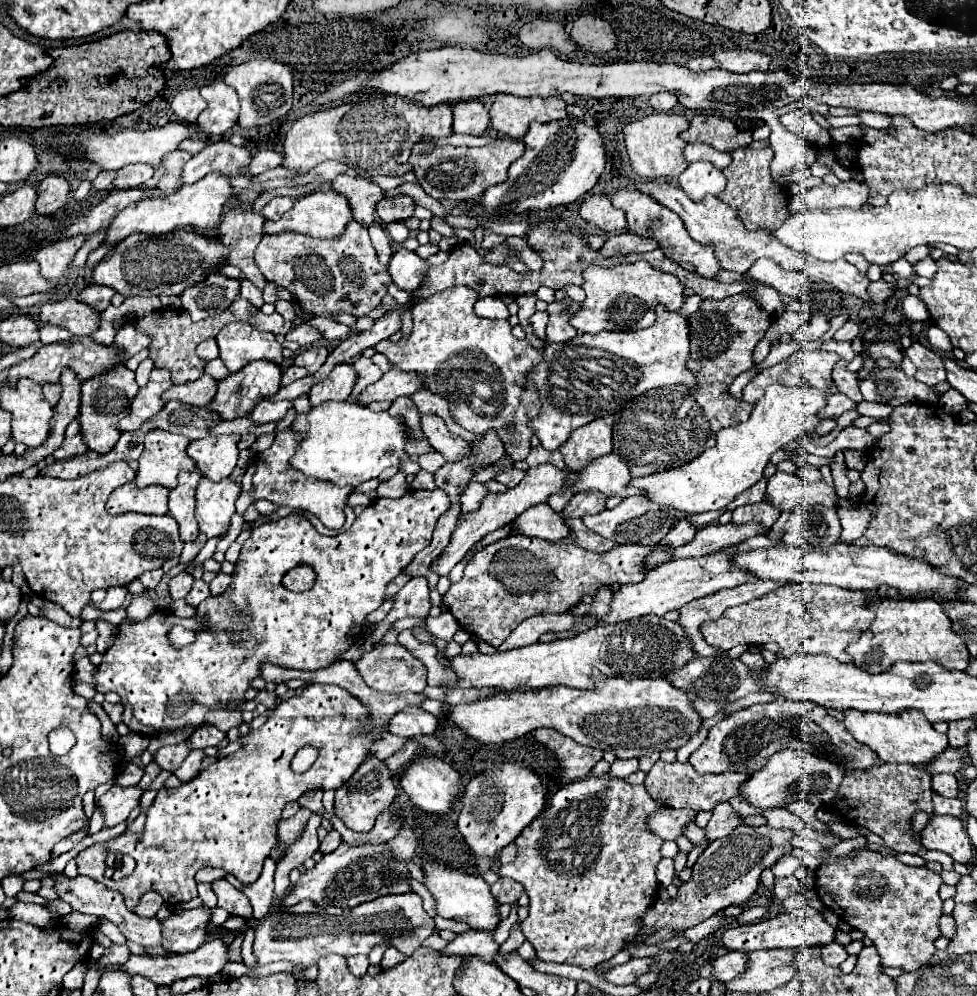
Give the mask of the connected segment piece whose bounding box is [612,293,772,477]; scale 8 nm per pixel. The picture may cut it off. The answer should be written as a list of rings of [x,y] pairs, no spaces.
[[[740,293],[722,301],[706,299],[700,311],[692,313],[688,321],[692,333],[692,355],[688,367],[696,371],[696,377],[700,377],[698,387],[690,389],[686,385],[672,385],[652,389],[632,399],[630,407],[626,407],[616,419],[612,433],[614,453],[628,463],[636,477],[682,467],[696,459],[704,447],[712,447],[716,443],[716,431],[742,423],[750,417],[752,405],[742,399],[734,399],[728,389],[734,377],[754,365],[752,351],[770,327],[772,317],[760,309],[754,299]]]

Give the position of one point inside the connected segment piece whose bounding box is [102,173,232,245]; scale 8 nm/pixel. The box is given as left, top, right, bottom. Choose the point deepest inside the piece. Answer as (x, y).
(199, 205)

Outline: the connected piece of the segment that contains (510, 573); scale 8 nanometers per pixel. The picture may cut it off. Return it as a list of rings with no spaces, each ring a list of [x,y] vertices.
[[[516,533],[480,549],[466,565],[462,581],[452,583],[442,601],[450,609],[454,619],[462,625],[464,631],[480,637],[482,641],[494,647],[500,647],[506,641],[506,637],[512,633],[512,629],[532,615],[566,613],[574,605],[578,605],[586,595],[594,597],[602,585],[614,585],[614,583],[628,585],[628,583],[642,581],[644,557],[654,547],[656,545],[618,545],[608,553],[592,553],[568,541],[550,543],[538,537]]]

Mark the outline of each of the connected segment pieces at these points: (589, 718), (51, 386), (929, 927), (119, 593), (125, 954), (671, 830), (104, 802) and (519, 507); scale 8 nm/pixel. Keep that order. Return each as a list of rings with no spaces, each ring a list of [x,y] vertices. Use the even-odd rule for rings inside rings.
[[[600,677],[598,687],[594,691],[582,691],[572,687],[548,687],[534,693],[496,693],[492,697],[456,705],[450,707],[450,717],[454,723],[466,731],[468,737],[478,739],[482,743],[504,743],[518,737],[524,737],[526,733],[538,729],[538,727],[552,727],[560,731],[562,735],[572,737],[580,745],[596,747],[602,751],[612,751],[620,759],[630,757],[642,757],[652,751],[666,751],[666,749],[678,749],[690,741],[700,731],[702,719],[696,713],[692,701],[688,699],[684,689],[672,687],[666,679],[622,679],[622,677]]]
[[[44,383],[44,397],[50,401],[50,405],[56,405],[60,399],[60,383]]]
[[[858,847],[860,853],[854,859],[836,861],[836,863],[822,863],[816,871],[816,893],[820,895],[822,903],[832,909],[842,921],[850,927],[862,931],[872,945],[878,949],[884,967],[900,967],[904,971],[916,971],[934,955],[936,947],[934,941],[942,935],[938,921],[942,917],[942,899],[938,889],[942,885],[942,877],[922,867],[910,867],[900,863],[892,855],[882,855],[878,851],[868,851],[866,847]]]
[[[112,587],[112,589],[108,589],[108,595],[106,595],[106,599],[102,601],[100,609],[102,609],[102,611],[118,609],[118,607],[124,603],[126,595],[128,595],[128,589],[126,589],[126,587]]]
[[[112,945],[98,959],[98,969],[100,969],[100,965],[124,965],[124,961],[128,961],[128,957],[130,957],[130,949],[126,945]]]
[[[662,809],[660,813],[652,815],[648,819],[650,827],[654,833],[658,833],[662,839],[672,839],[676,841],[678,837],[684,835],[684,829],[686,825],[694,823],[696,821],[696,811],[694,809]]]
[[[114,783],[100,799],[100,807],[104,807],[106,813],[106,827],[118,825],[122,821],[128,819],[128,815],[140,805],[140,797],[142,797],[144,789],[140,789],[138,785],[130,785],[130,787],[122,787],[118,783]]]
[[[540,465],[534,469],[528,469],[524,481],[520,481],[520,485],[516,485],[514,489],[508,489],[506,493],[490,493],[486,495],[486,499],[480,503],[480,509],[468,515],[460,515],[460,521],[456,525],[456,531],[452,533],[452,539],[444,551],[444,555],[434,563],[434,573],[438,575],[448,575],[452,571],[452,567],[466,555],[466,551],[478,543],[484,535],[512,523],[518,515],[522,515],[528,507],[534,507],[538,503],[548,501],[550,493],[556,493],[562,487],[562,481],[566,477],[566,471],[560,471],[552,465]]]

